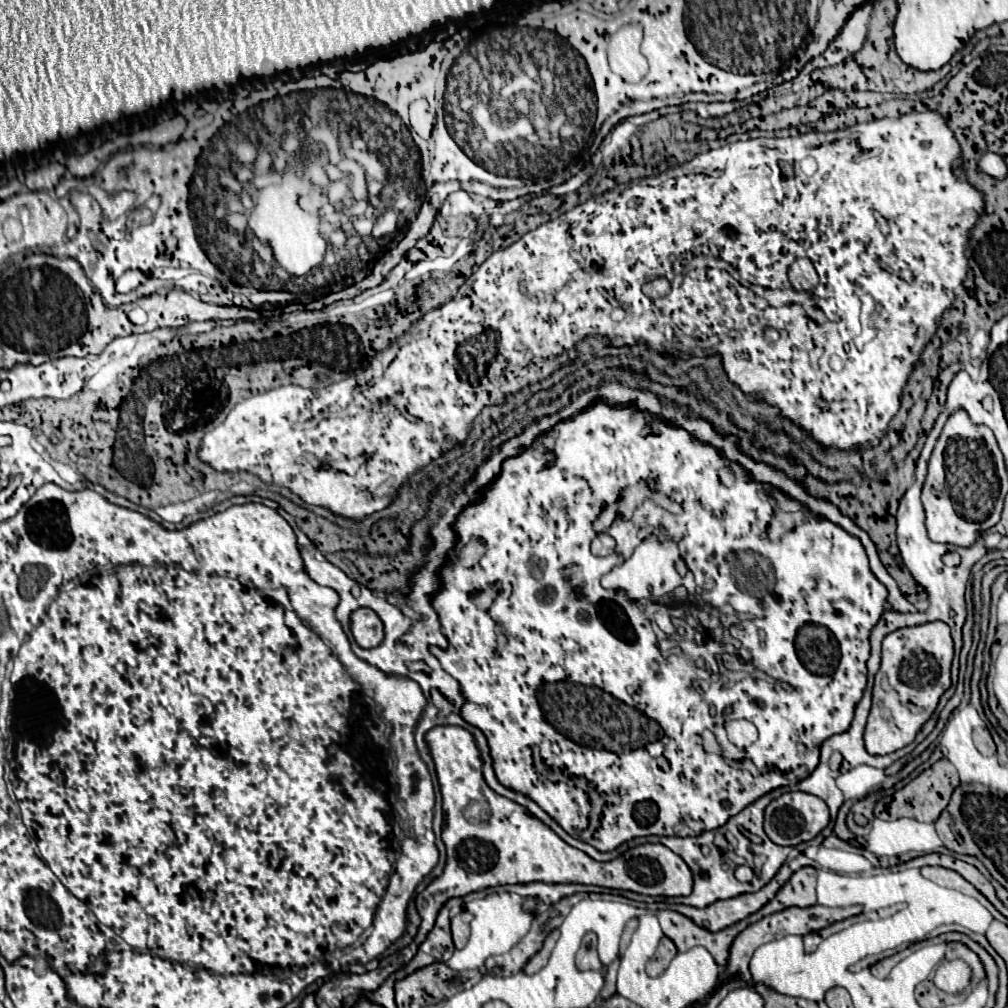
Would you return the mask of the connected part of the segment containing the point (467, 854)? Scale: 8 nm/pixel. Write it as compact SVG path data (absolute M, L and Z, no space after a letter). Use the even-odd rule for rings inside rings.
M437 725L427 731L425 741L429 745L441 787L445 813L443 843L447 847L447 865L443 873L415 897L415 905L421 917L419 931L413 943L409 945L409 951L405 947L395 955L383 957L379 961L377 987L381 985L381 981L385 981L385 977L401 969L415 955L415 949L433 927L433 921L437 919L441 905L445 905L445 901L451 897L463 897L467 893L497 885L515 885L533 881L585 883L609 889L635 891L643 895L667 895L667 897L691 893L693 877L689 873L687 863L665 845L661 843L641 845L641 853L635 853L631 855L631 859L627 859L625 871L623 855L613 861L599 863L589 855L585 855L583 851L567 845L555 831L551 831L543 821L533 817L519 803L493 793L493 789L485 785L477 745L467 729L453 725Z

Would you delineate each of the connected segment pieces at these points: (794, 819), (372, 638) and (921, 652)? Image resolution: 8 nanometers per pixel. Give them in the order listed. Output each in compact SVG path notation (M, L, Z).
M791 791L773 799L765 807L763 829L767 837L777 845L799 845L803 841L811 841L823 827L827 827L827 823L829 823L829 807L819 797L803 791Z
M359 607L351 613L351 633L359 647L363 647L363 649L377 647L383 637L381 619L371 609Z
M929 621L897 629L883 639L881 669L875 675L873 707L865 727L865 747L871 755L887 755L909 745L923 723L933 715L939 697L951 685L953 639L949 625Z

